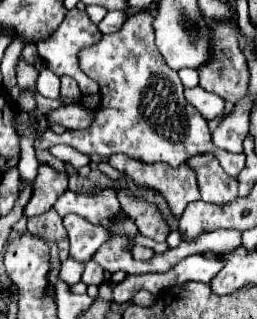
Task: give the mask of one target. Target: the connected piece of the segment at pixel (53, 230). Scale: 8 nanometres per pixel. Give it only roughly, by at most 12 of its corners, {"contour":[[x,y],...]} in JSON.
{"contour":[[54,209],[28,219],[28,231],[58,243],[66,237]]}

